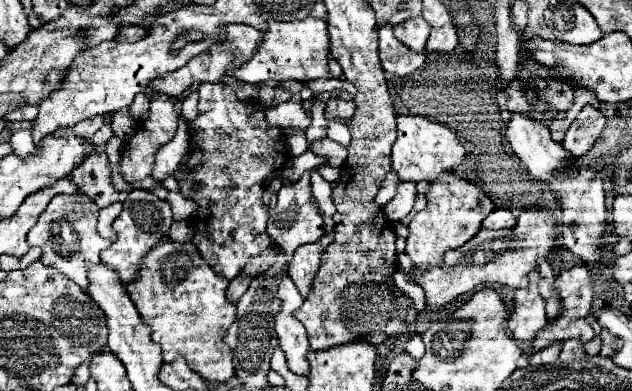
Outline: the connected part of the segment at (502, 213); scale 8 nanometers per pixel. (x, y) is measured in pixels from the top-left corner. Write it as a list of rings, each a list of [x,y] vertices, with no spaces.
[[[493,210],[482,222],[482,228],[499,230],[503,228],[513,228],[517,224],[517,218],[509,210]]]

